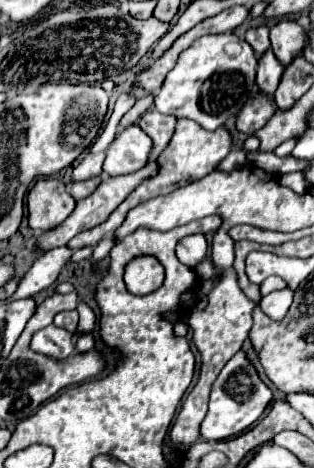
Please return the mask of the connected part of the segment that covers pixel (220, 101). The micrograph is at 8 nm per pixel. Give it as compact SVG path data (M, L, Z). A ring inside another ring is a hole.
M213 34L195 40L181 56L177 66L167 74L155 96L155 108L161 114L189 118L203 130L217 130L235 116L255 86L257 58L253 48L237 34Z

